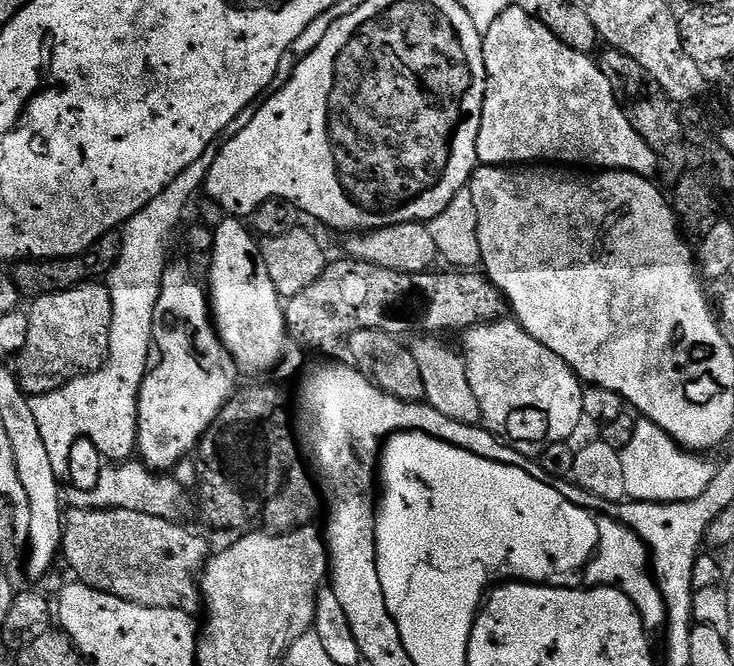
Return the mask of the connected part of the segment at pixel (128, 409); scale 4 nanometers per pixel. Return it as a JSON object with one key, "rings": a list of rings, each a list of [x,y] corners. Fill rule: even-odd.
{"rings":[[[192,168],[182,170],[158,198],[154,198],[138,214],[134,214],[122,226],[122,250],[118,254],[118,262],[107,273],[106,283],[108,293],[112,299],[112,321],[110,322],[110,342],[108,354],[104,357],[104,364],[96,372],[89,372],[86,376],[79,376],[68,384],[62,385],[45,396],[31,397],[34,418],[38,421],[38,434],[42,434],[42,442],[50,453],[50,466],[54,466],[56,475],[64,478],[68,474],[68,459],[71,454],[71,446],[77,439],[84,437],[97,447],[101,456],[108,462],[131,461],[136,446],[136,410],[138,408],[138,394],[144,381],[144,373],[150,368],[150,353],[153,351],[152,343],[152,319],[154,318],[154,306],[158,302],[158,294],[162,286],[164,269],[169,267],[168,239],[172,231],[180,224],[192,195],[198,193],[204,187],[204,176],[192,176]]]}

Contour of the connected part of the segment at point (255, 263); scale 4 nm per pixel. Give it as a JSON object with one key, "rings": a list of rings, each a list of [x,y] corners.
{"rings":[[[225,218],[214,230],[210,315],[216,335],[236,368],[241,373],[260,372],[267,364],[276,364],[287,354],[290,336],[288,324],[284,320],[282,297],[274,282],[270,282],[257,237],[240,224],[243,223],[239,219]]]}

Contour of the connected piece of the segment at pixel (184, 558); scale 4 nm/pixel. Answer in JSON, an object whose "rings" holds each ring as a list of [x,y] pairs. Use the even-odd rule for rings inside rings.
{"rings":[[[69,507],[64,514],[64,543],[62,545],[62,560],[72,567],[72,572],[77,581],[86,586],[90,586],[99,592],[110,594],[114,598],[122,598],[126,602],[134,602],[138,606],[147,608],[173,608],[193,614],[199,613],[202,608],[202,597],[200,595],[200,581],[198,579],[203,567],[204,561],[210,555],[209,541],[203,536],[195,536],[190,529],[183,523],[172,523],[164,521],[161,517],[150,517],[148,514],[142,514],[135,510],[126,510],[118,508],[96,508],[80,509]]]}

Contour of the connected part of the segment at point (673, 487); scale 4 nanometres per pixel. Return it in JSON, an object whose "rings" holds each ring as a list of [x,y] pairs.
{"rings":[[[643,418],[637,419],[634,438],[630,438],[630,446],[620,449],[620,457],[627,499],[645,500],[651,504],[673,504],[698,498],[718,471],[715,463],[712,465],[704,460],[708,458],[681,448],[666,430]]]}

